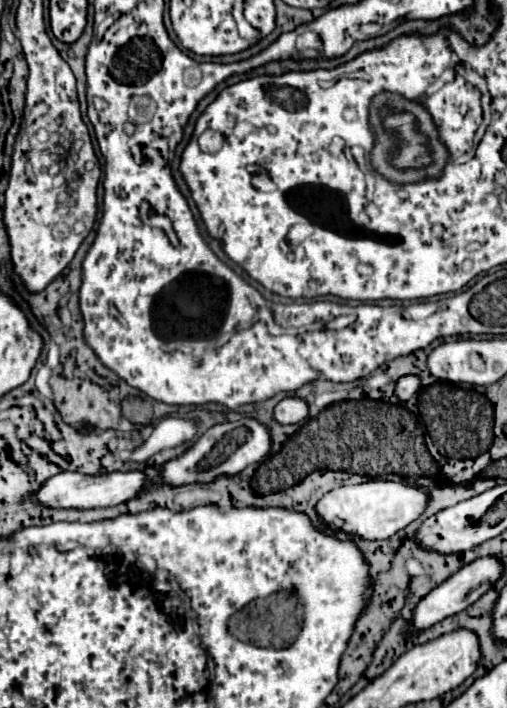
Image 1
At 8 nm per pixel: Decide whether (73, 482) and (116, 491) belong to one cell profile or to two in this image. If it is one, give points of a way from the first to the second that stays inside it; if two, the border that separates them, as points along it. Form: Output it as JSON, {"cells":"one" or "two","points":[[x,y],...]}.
{"cells":"one","points":[[90,494]]}

